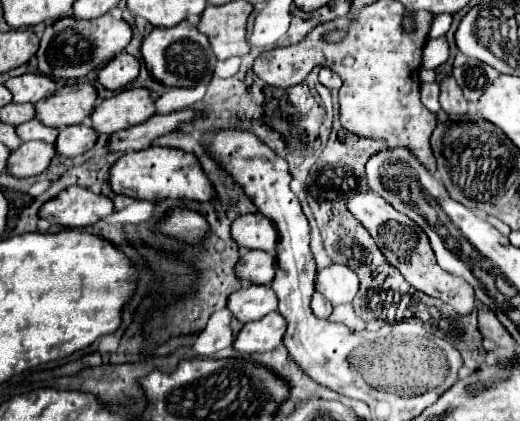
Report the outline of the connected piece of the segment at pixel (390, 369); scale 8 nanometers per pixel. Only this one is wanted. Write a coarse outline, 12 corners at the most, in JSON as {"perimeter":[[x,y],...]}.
{"perimeter":[[249,131],[213,159],[277,225],[283,343],[319,385],[365,403],[401,381],[401,323],[351,331],[309,307],[317,271],[285,159]]}

